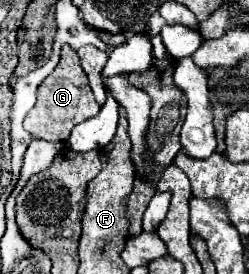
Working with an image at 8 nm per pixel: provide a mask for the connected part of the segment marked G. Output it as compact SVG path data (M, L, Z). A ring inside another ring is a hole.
M64 45L60 53L60 63L52 71L52 75L48 75L48 79L44 79L44 83L40 83L38 87L36 107L32 107L32 111L26 115L24 129L38 139L66 141L70 137L72 127L92 119L98 111L100 111L100 105L96 103L94 93L88 85L88 77L80 65L78 53L70 45Z

